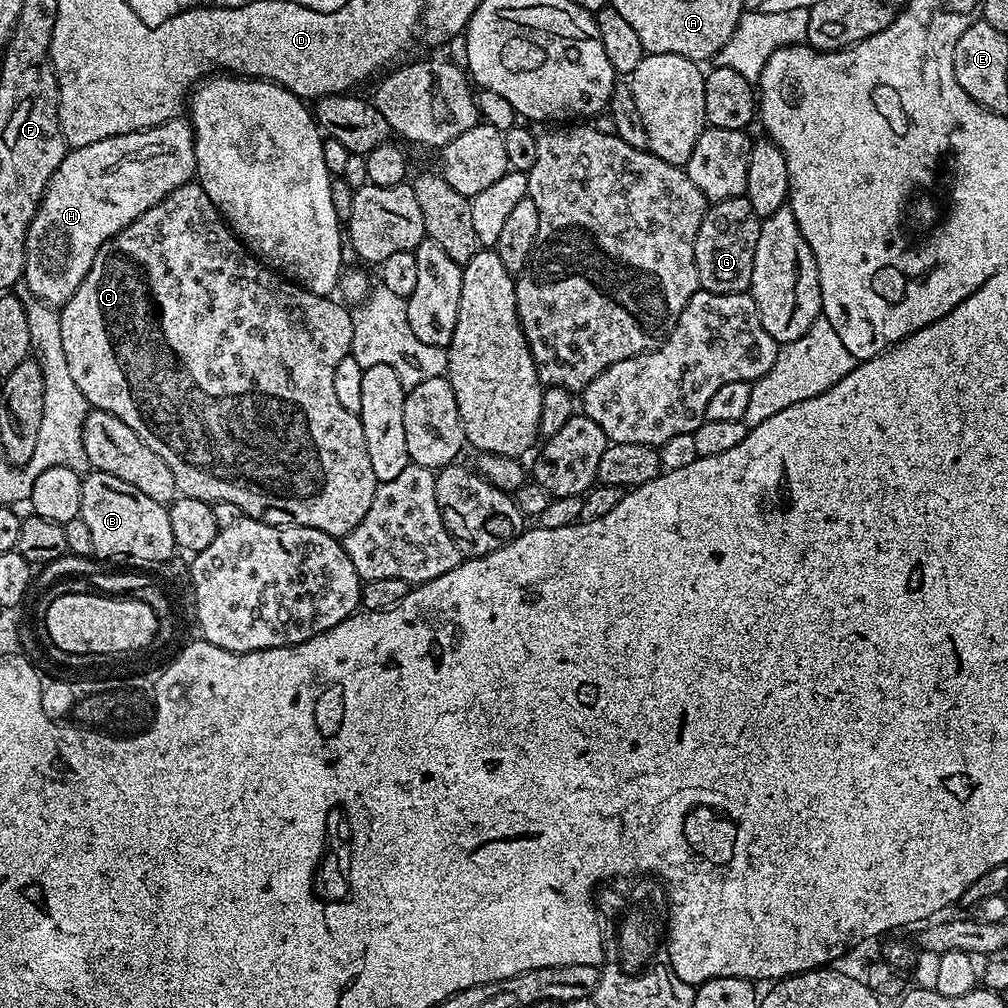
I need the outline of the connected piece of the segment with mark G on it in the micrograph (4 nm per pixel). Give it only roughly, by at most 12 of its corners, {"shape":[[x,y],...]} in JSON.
{"shape":[[716,212],[698,230],[694,258],[703,291],[752,287],[760,224]]}

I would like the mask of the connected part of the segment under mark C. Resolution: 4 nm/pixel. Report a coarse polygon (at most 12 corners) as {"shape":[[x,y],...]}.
{"shape":[[200,183],[59,313],[95,411],[179,495],[354,530],[352,313]]}

